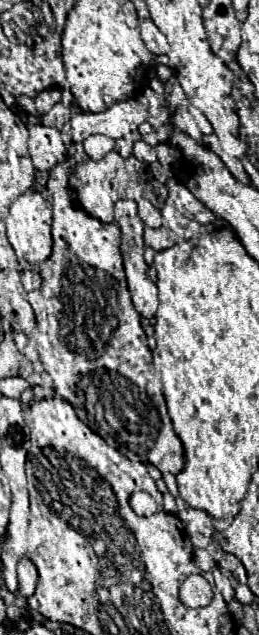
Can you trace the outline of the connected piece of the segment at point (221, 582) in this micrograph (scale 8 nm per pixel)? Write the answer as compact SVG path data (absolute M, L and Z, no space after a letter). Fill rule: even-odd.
M214 568L212 572L210 572L212 576L214 576L214 586L216 586L216 590L226 598L226 602L230 602L232 598L234 598L234 588L232 588L232 580L228 578L228 576L224 576L218 568Z

